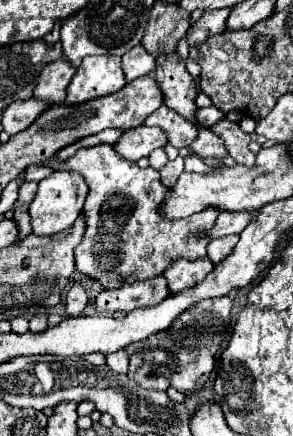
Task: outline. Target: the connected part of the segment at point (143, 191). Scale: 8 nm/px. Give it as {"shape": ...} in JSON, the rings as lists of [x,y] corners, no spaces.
{"shape":[[[112,144],[80,148],[72,160],[50,160],[44,164],[54,170],[74,170],[86,178],[90,188],[82,210],[86,232],[74,252],[76,270],[98,280],[104,290],[154,278],[178,258],[206,258],[208,240],[200,238],[198,232],[212,228],[220,210],[206,208],[184,220],[162,218],[158,206],[168,188],[160,184],[158,172],[152,168],[140,168],[136,162],[126,162]]]}

